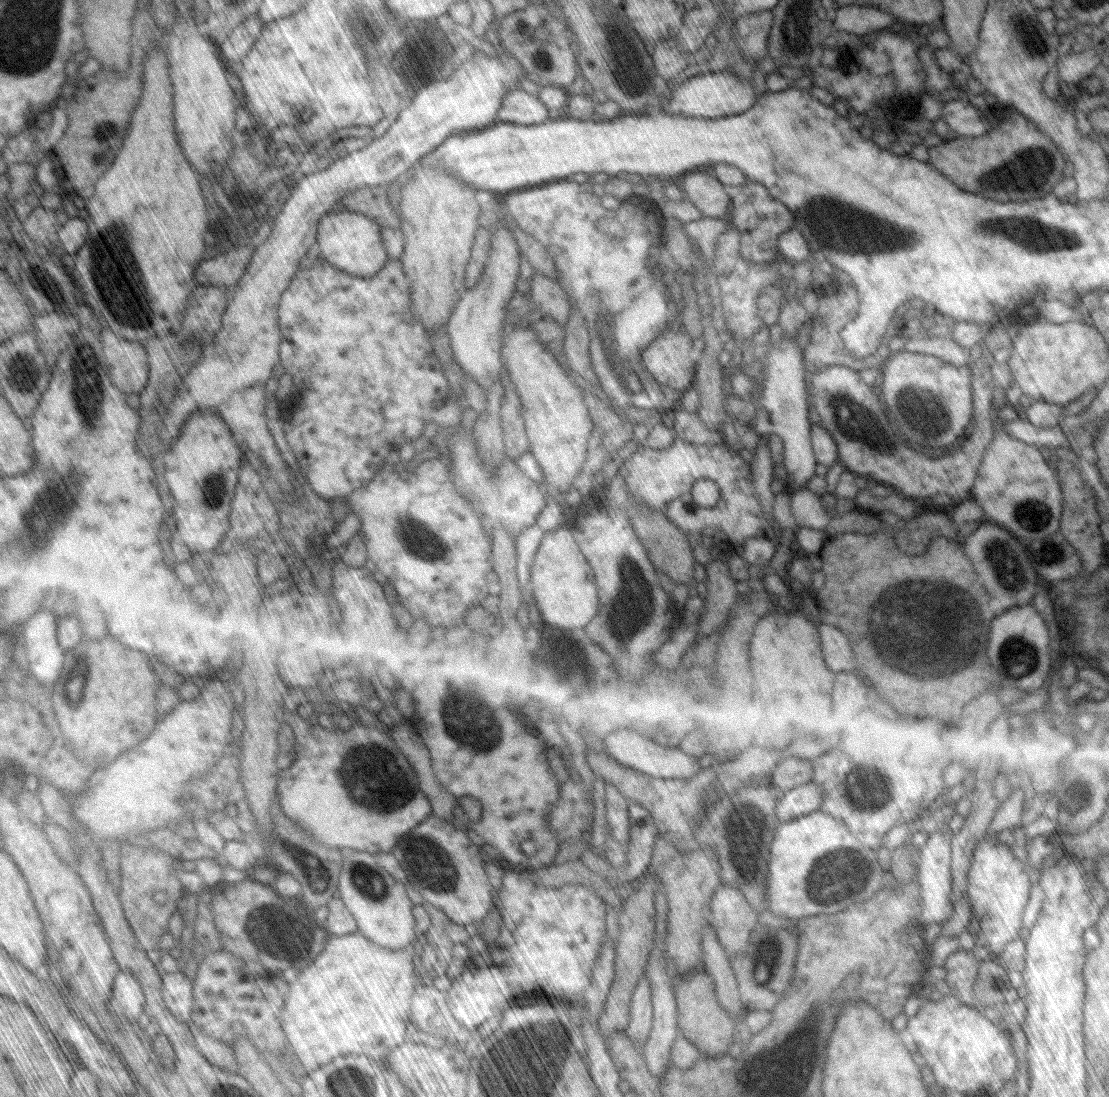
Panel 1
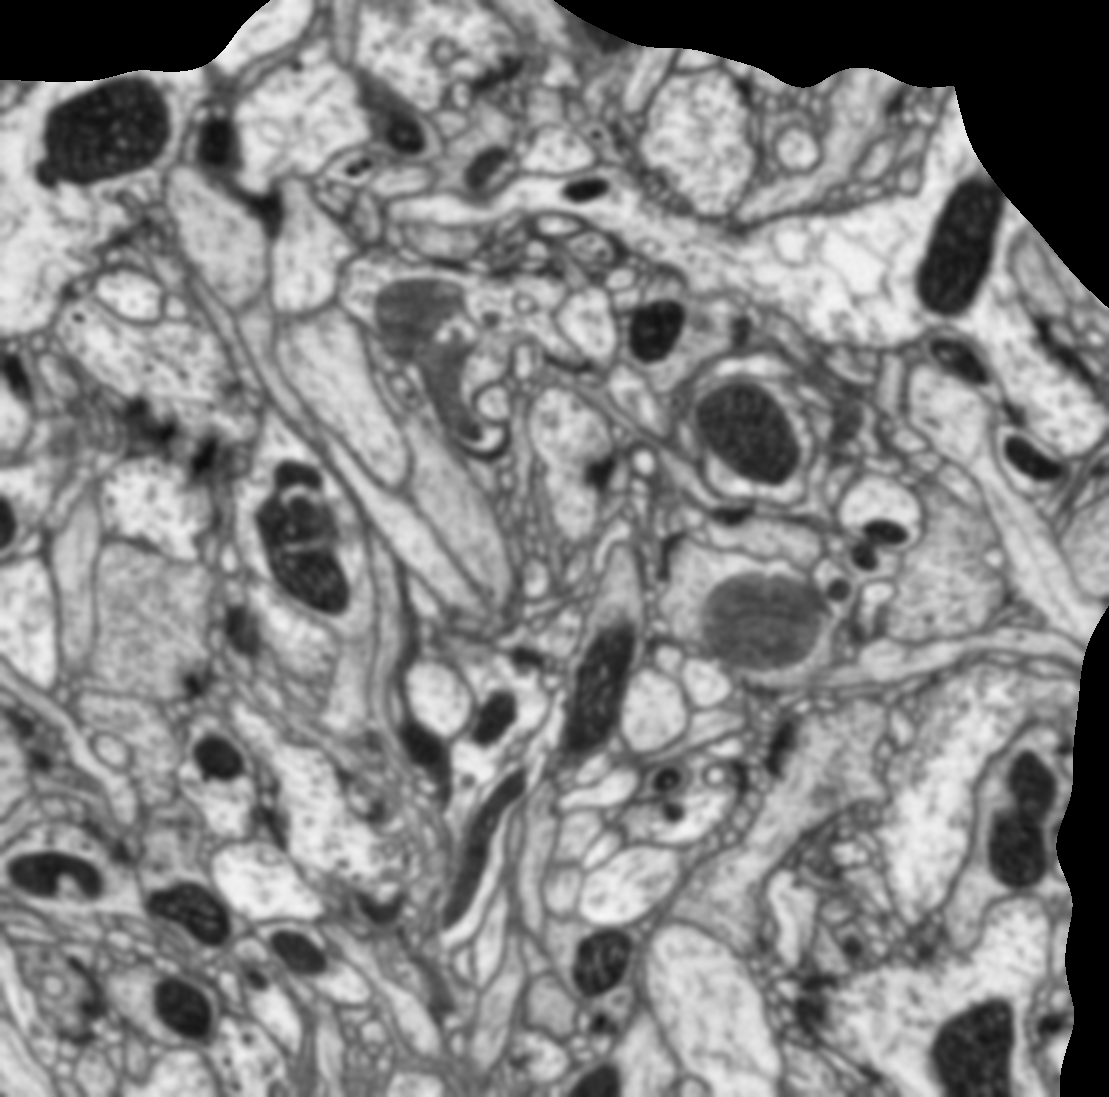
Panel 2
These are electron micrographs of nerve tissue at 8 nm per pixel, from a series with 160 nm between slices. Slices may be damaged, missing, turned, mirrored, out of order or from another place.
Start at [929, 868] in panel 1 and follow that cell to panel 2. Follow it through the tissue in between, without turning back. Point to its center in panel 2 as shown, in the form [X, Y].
[794, 902]

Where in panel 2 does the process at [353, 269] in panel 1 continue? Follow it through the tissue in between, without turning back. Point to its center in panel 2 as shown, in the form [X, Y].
[133, 295]

